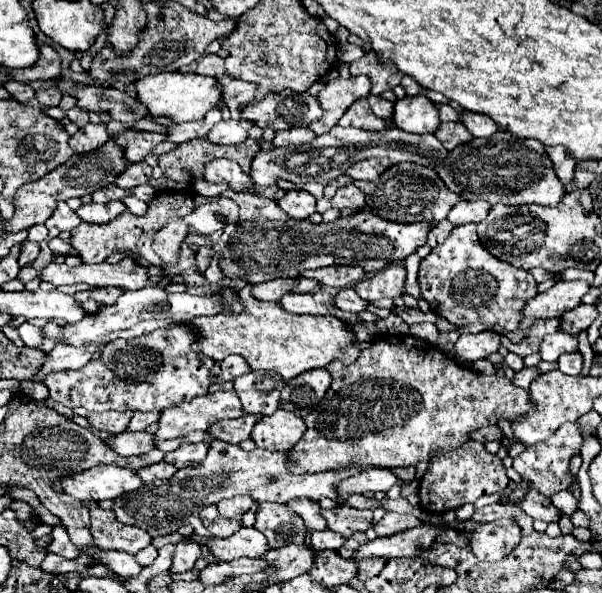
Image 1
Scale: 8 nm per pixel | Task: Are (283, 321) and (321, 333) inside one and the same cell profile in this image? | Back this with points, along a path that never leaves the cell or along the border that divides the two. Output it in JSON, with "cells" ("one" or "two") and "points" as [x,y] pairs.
{"cells":"one","points":[[301,332]]}

